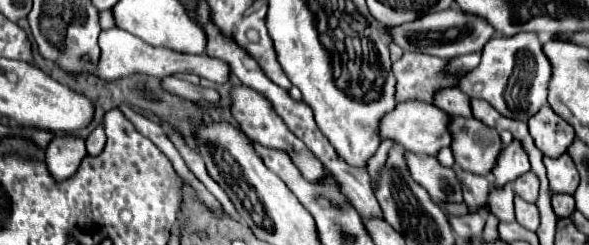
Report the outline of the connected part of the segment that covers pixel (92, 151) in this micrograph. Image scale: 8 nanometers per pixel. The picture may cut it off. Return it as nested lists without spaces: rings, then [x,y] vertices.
[[[97,126],[91,132],[91,136],[87,138],[87,154],[89,156],[97,156],[97,154],[101,154],[103,146],[105,146],[105,132],[103,132],[101,126]]]

